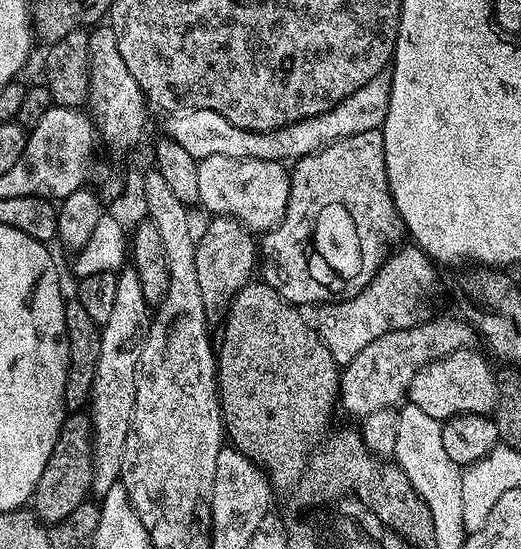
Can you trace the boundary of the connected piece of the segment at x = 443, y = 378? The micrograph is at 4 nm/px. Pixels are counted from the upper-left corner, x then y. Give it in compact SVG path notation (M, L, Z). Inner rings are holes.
M468 346L421 366L421 370L413 374L413 382L407 388L406 399L409 403L441 422L466 412L482 416L494 413L501 384L500 381L495 381L495 372L491 369L492 361L482 351L479 353L474 352L475 350Z

